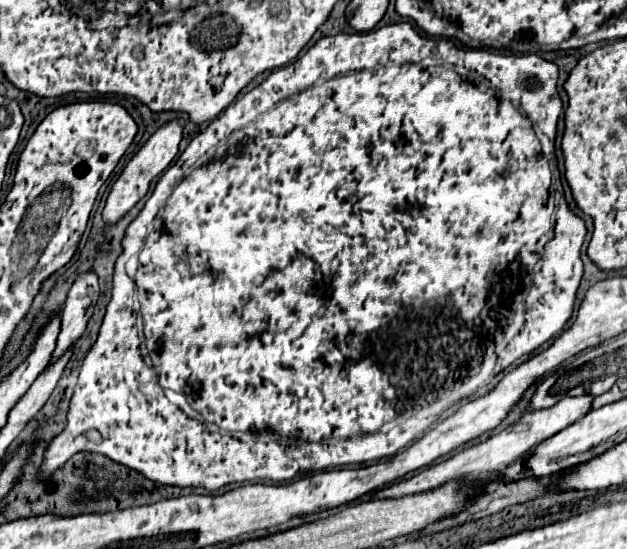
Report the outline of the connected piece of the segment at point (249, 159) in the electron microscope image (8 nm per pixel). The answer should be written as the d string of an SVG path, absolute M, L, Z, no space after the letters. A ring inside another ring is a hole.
M396 23L396 25L386 25L386 27L380 27L380 29L372 29L372 31L366 31L366 33L354 33L354 35L348 35L348 33L339 33L339 34L337 34L337 35L334 35L334 37L322 37L322 39L320 39L320 41L318 41L318 43L316 43L316 45L312 45L312 47L310 47L310 49L308 49L308 51L306 51L306 53L304 53L304 55L302 55L302 57L300 57L300 59L296 59L296 61L294 61L294 63L290 63L290 65L286 65L286 67L282 67L282 69L278 69L278 71L274 71L274 73L270 73L270 77L268 77L268 79L266 79L266 81L262 81L262 83L260 83L260 85L258 85L258 87L254 87L254 89L250 89L250 91L248 91L248 93L246 93L246 95L244 95L244 97L242 97L242 99L238 99L238 101L236 101L236 103L232 103L232 105L230 105L230 107L228 107L228 109L226 109L226 111L224 111L224 113L222 113L222 115L220 115L220 117L216 117L216 119L214 119L214 120L213 120L213 121L212 121L212 122L211 122L211 123L210 123L210 124L209 124L209 125L208 125L208 127L207 127L207 128L206 128L206 129L205 129L205 130L204 130L204 131L202 131L202 132L200 132L200 133L199 133L199 134L198 134L198 135L197 135L197 136L196 136L196 137L195 137L195 138L194 138L194 139L193 139L193 140L192 140L192 141L191 141L191 142L190 142L190 143L189 143L189 145L188 145L188 147L187 147L187 148L186 148L186 150L185 150L185 151L184 151L184 152L183 152L183 153L182 153L182 154L181 154L181 155L180 155L180 157L179 157L179 159L178 159L178 160L177 160L177 163L175 163L175 164L173 164L173 165L171 165L171 166L170 166L170 167L169 167L169 168L168 168L168 169L167 169L167 170L166 170L166 171L165 171L165 172L164 172L164 173L163 173L163 174L162 174L162 176L161 176L161 177L160 177L160 178L159 178L159 180L158 180L158 182L157 182L157 184L156 184L156 186L155 186L155 189L154 189L154 191L153 191L153 193L152 193L152 195L151 195L151 197L150 197L150 199L148 199L148 201L146 201L146 205L144 205L144 209L142 209L142 211L140 211L140 215L138 215L138 217L136 217L136 219L134 219L134 221L132 221L132 223L130 223L130 227L128 227L128 231L126 231L126 239L123 239L123 241L122 241L122 246L123 246L123 251L122 251L122 253L121 253L121 254L120 254L120 256L119 256L119 257L118 257L118 259L117 259L117 260L116 260L116 264L115 264L115 268L114 268L114 274L113 274L113 280L112 280L112 299L110 299L110 303L108 303L108 307L106 307L106 315L104 315L104 321L102 321L102 327L100 327L100 335L98 335L98 341L96 341L96 343L94 343L94 347L92 347L92 349L90 349L90 353L88 353L88 355L86 355L86 359L84 359L84 363L82 363L82 369L80 369L80 377L78 377L78 383L76 383L76 389L74 389L74 397L72 397L72 401L70 401L70 411L68 411L68 423L66 423L66 429L64 429L64 431L62 431L62 433L60 433L60 435L58 435L58 437L54 437L54 441L52 441L52 443L50 443L50 447L48 447L48 449L46 449L46 455L44 455L44 465L42 465L42 481L46 481L46 479L48 479L48 477L50 477L50 475L52 475L52 473L54 473L54 471L56 471L56 469L60 469L60 467L62 467L62 465L64 465L64 463L66 463L66 461L68 461L68 459L70 459L70 457L72 457L72 455L76 455L76 453L80 453L80 451L94 451L94 453L102 453L102 455L106 455L106 457L110 457L110 459L112 459L112 461L116 461L116 463L120 463L120 465L126 465L126 467L130 467L130 469L134 469L134 471L138 471L138 473L142 473L142 475L144 475L144 477L148 477L148 479L150 479L150 481L158 481L158 483L164 483L164 485L176 485L176 487L202 487L202 489L206 489L206 491L216 491L216 489L220 489L220 487L224 487L224 485L228 485L228 483L238 483L238 481L254 481L254 479L270 479L270 481L290 481L290 479L292 479L292 477L296 477L296 475L302 475L302 473L312 473L312 471L322 471L322 469L328 469L328 467L336 467L336 465L346 465L346 463L366 463L366 461L376 461L376 459L382 459L382 457L392 457L392 455L396 455L396 453L398 453L398 451L400 451L400 449L404 449L404 447L406 447L406 445L410 445L410 443L412 443L412 441L414 441L414 439L416 439L416 437L418 437L418 435L420 435L420 433L424 433L424 431L426 431L426 429L428 429L428 427L430 427L430 425L432 425L432 423L434 423L434 421L436 421L436 419L438 419L438 415L440 415L440 413L442 413L442 411L445 411L445 410L447 410L447 409L448 409L448 408L449 408L449 407L451 407L451 406L452 406L452 405L454 405L454 404L456 404L456 403L458 403L458 402L459 402L459 401L461 401L461 400L462 400L462 399L463 399L463 398L466 398L466 397L468 397L468 396L469 396L469 395L472 395L472 394L473 394L473 393L475 393L475 392L476 392L476 391L477 391L477 389L478 389L478 388L480 388L480 387L482 387L482 385L488 385L488 383L490 383L490 381L492 381L492 377L494 377L494 375L496 375L496 373L498 373L498 371L502 371L502 369L506 369L506 367L508 367L508 365L510 365L510 363L512 363L512 361L516 361L516 359L518 359L518 357L522 357L522 355L528 355L528 353L532 353L532 351L534 351L534 349L538 349L538 347L540 347L540 345L542 345L542 343L546 343L546 341L548 341L548 339L550 339L550 337L554 337L554 335L558 335L558 333L562 333L562 329L564 329L564 325L566 325L566 323L568 323L568 319L570 319L570 317L572 317L572 311L574 311L574 301L576 301L576 291L578 291L578 285L580 285L580 277L582 277L582 261L580 261L580 247L582 247L582 243L584 243L584 237L586 237L586 225L584 225L584 221L582 221L582 219L580 219L580 217L578 217L578 215L574 215L574 213L572 213L572 211L570 211L570 207L568 207L568 205L566 205L566 203L560 203L560 207L558 207L558 211L556 211L556 225L554 225L554 237L552 237L552 239L550 239L550 241L548 241L548 243L544 243L544 237L546 237L546 235L544 235L544 233L548 233L548 231L550 231L550 225L552 225L552 211L554 211L554 203L552 203L552 205L550 205L550 191L548 191L548 189L550 189L550 167L548 167L548 161L550 161L550 163L556 163L556 157L554 157L554 139L556 139L556 125L558 125L558 117L560 117L560 113L562 113L562 101L560 101L560 95L558 95L558 89L556 89L556 81L558 81L558 67L556 67L556 65L554 65L554 63L550 63L550 61L546 61L546 59L542 59L542 57L538 57L538 55L536 55L536 54L526 54L526 55L525 55L525 54L511 54L511 55L503 55L503 54L496 54L496 53L491 53L491 52L489 52L489 51L488 51L488 50L487 50L487 49L485 49L485 48L479 48L479 49L477 49L477 48L475 48L475 49L472 49L472 48L470 48L470 49L469 49L469 48L468 48L468 49L467 49L467 48L458 48L458 47L454 47L454 45L452 45L452 47L450 47L450 41L444 41L444 39L430 39L430 37L422 37L422 35L420 35L420 33L418 33L418 31L416 31L416 29L414 29L414 27L412 27L412 25L410 25L410 23ZM542 253L544 253L544 263L542 263L542 269L540 269L540 273L536 273L536 275L534 275L534 273L532 273L532 267L534 267L534 265L536 265L536 261L538 261L538 259L540 259L540 257L542 257ZM526 273L528 273L528 285L532 285L532 275L534 275L534 285L532 285L532 287L528 287L528 289L530 289L530 293L528 293L528 297L526 297ZM162 387L164 387L164 389L172 389L172 391L180 391L180 393L186 393L186 397L187 397L187 398L188 398L188 401L189 401L189 404L190 404L190 406L191 406L191 407L192 407L192 408L193 408L193 409L194 409L194 410L195 410L195 411L197 411L197 412L198 412L198 413L199 413L199 414L200 414L200 415L202 415L202 417L204 417L204 421L206 421L206 423L212 423L212 425L216 425L216 427L218 427L218 429L216 429L216 431L212 431L212 429L208 429L208 427L206 427L206 425L204 425L204 423L198 423L198 421L196 421L196 419L192 419L192 417L188 417L188 415L186 415L186 413L184 413L184 411L182 411L182 409L178 409L178 407L176 407L176 405L172 405L172 403L170 403L170 401L168 401L168 399L166 399L166 397L164 397L164 389L162 389Z

